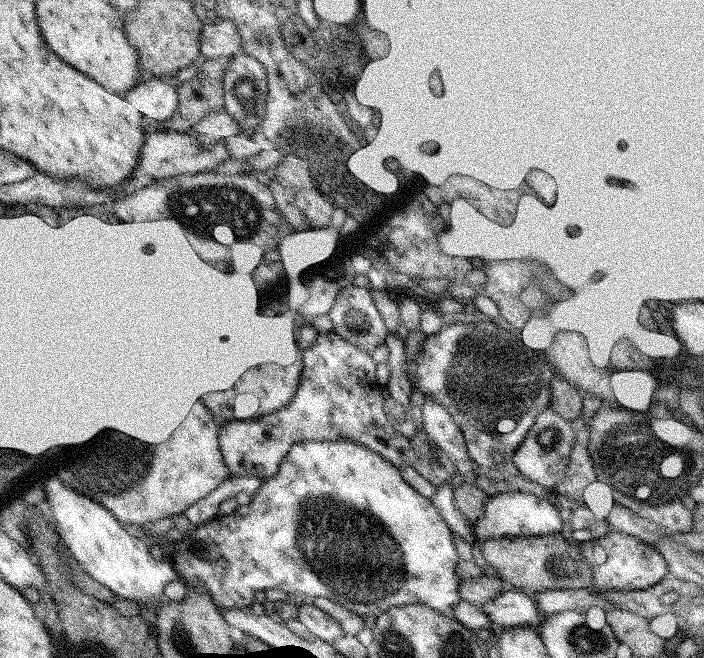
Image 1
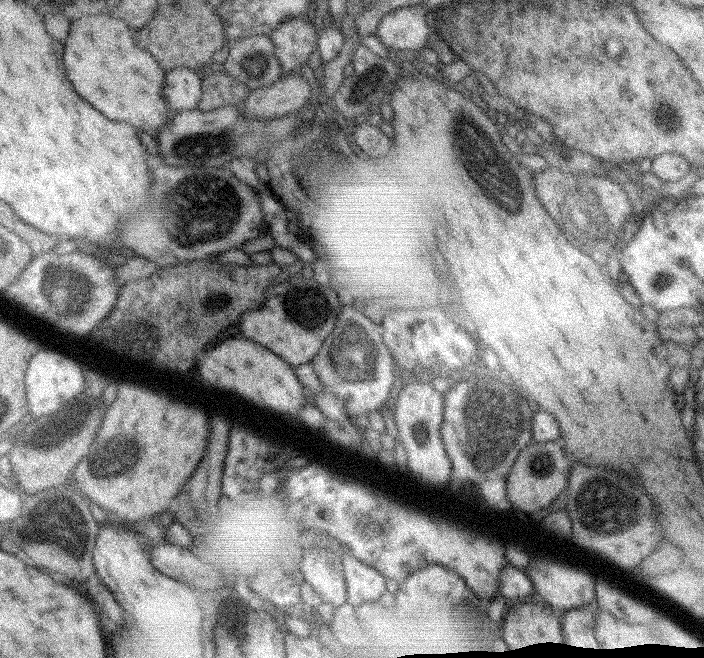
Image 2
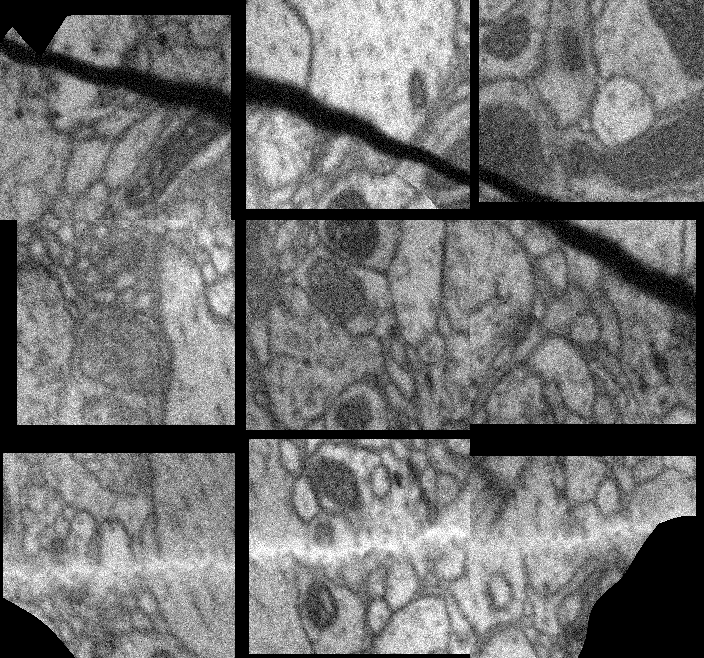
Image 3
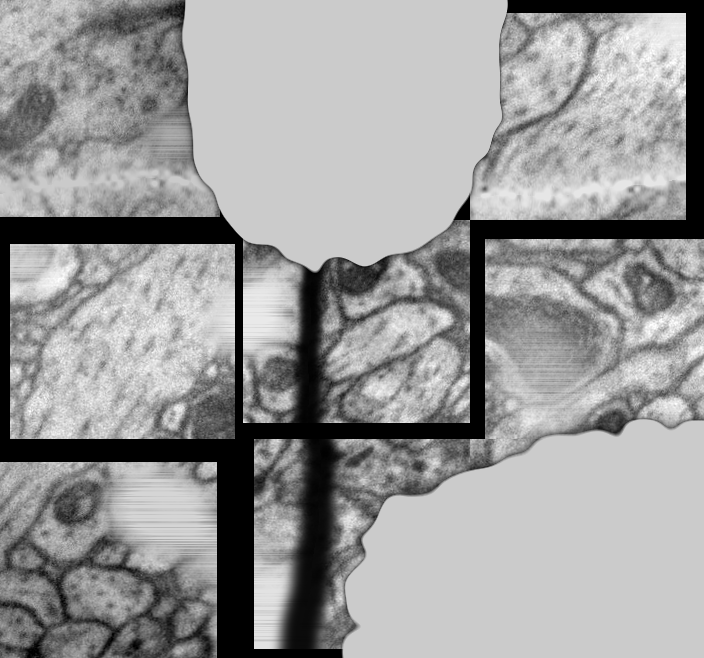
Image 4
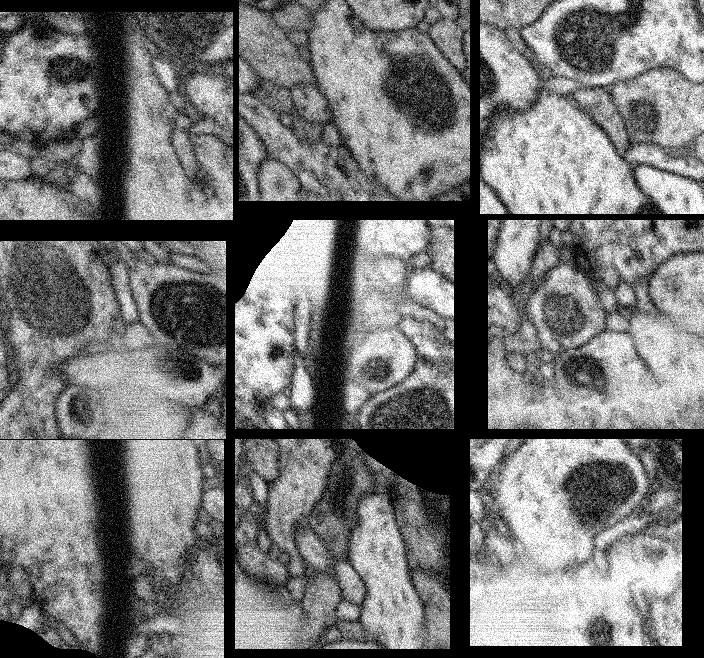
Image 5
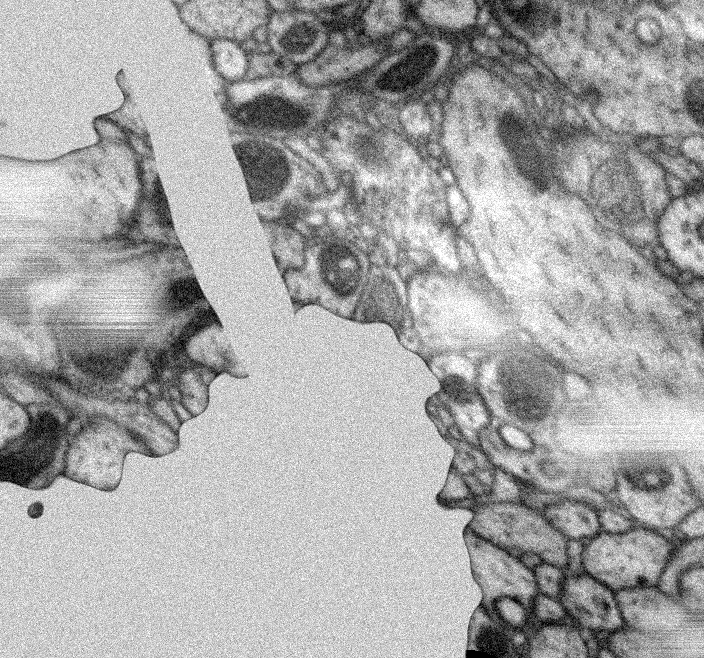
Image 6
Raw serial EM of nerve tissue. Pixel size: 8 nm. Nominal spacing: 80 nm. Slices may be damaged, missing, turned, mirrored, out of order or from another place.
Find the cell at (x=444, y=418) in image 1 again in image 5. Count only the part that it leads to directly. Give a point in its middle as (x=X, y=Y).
(x=280, y=188)

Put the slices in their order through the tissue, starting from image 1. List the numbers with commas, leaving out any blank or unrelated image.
1, 5, 2, 6, 4, 3

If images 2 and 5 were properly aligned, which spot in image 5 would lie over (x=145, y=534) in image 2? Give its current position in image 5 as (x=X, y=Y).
(x=369, y=625)

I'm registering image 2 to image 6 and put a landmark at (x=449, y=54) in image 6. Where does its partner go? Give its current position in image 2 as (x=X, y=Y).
(x=402, y=76)

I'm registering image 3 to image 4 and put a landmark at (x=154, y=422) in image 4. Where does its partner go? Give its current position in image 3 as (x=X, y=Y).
(x=301, y=526)

